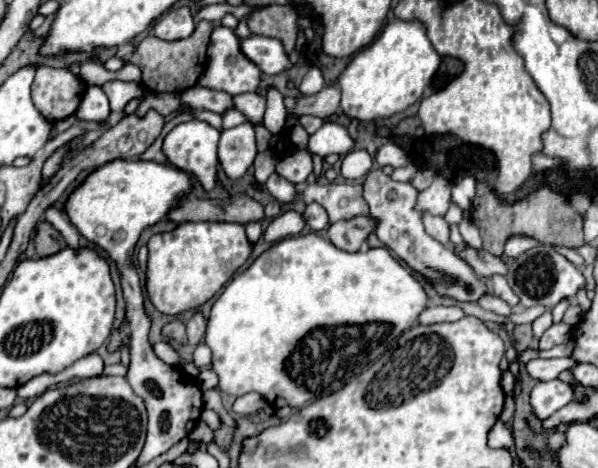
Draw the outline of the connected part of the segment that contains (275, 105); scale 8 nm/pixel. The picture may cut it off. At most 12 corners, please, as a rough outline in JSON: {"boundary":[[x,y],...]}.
{"boundary":[[270,91],[268,131],[278,135],[286,123],[284,97]]}

